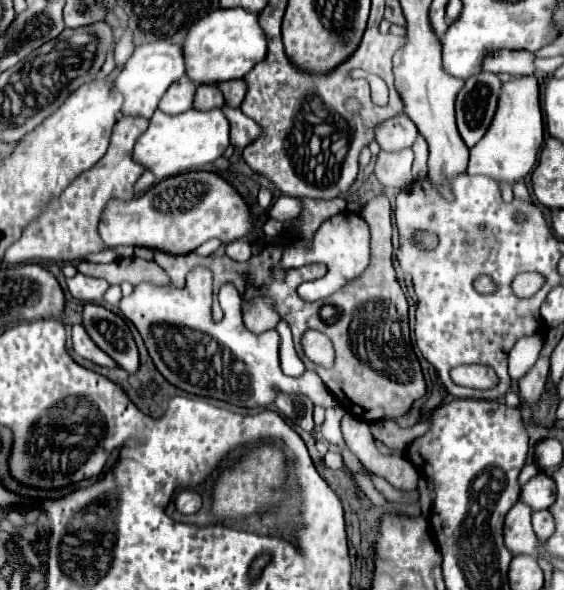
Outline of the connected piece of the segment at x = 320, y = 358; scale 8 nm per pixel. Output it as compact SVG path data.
M307 331L303 337L305 337L303 339L305 355L321 367L331 367L333 365L333 345L331 345L331 341L319 331Z

